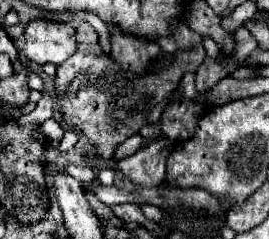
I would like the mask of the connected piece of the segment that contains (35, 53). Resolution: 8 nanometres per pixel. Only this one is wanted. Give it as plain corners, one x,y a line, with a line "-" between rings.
35,19
25,27
25,47
23,55
37,65
55,65
59,67
77,51
75,29
65,23
49,23

